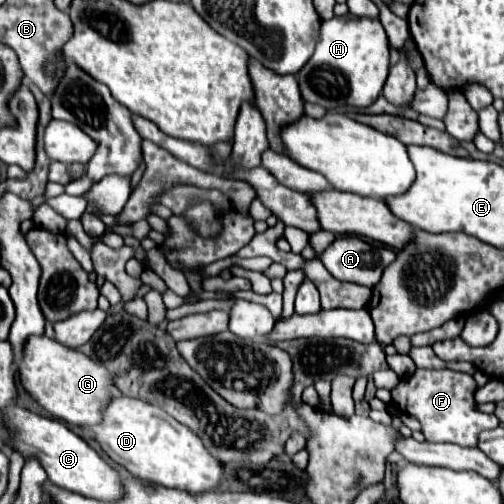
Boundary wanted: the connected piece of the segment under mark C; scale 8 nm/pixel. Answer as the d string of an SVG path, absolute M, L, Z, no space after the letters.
M16 405L14 409L10 409L10 413L6 413L6 421L10 421L10 429L18 429L14 437L4 439L6 445L22 453L24 459L38 457L38 461L46 465L48 479L54 485L98 501L120 501L126 495L120 473L114 467L110 467L84 439L72 433L62 421L30 413Z

